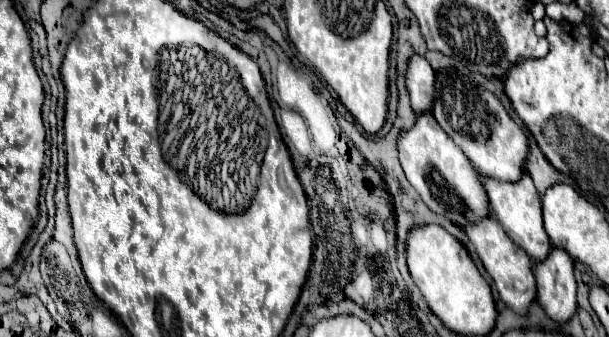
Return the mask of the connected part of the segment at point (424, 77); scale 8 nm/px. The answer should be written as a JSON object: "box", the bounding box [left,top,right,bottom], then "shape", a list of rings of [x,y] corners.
{"box":[406,55,434,115],"shape":[[[414,55],[410,59],[408,73],[406,73],[406,87],[408,87],[412,109],[416,111],[416,115],[432,109],[432,105],[434,105],[434,71],[424,57]]]}

